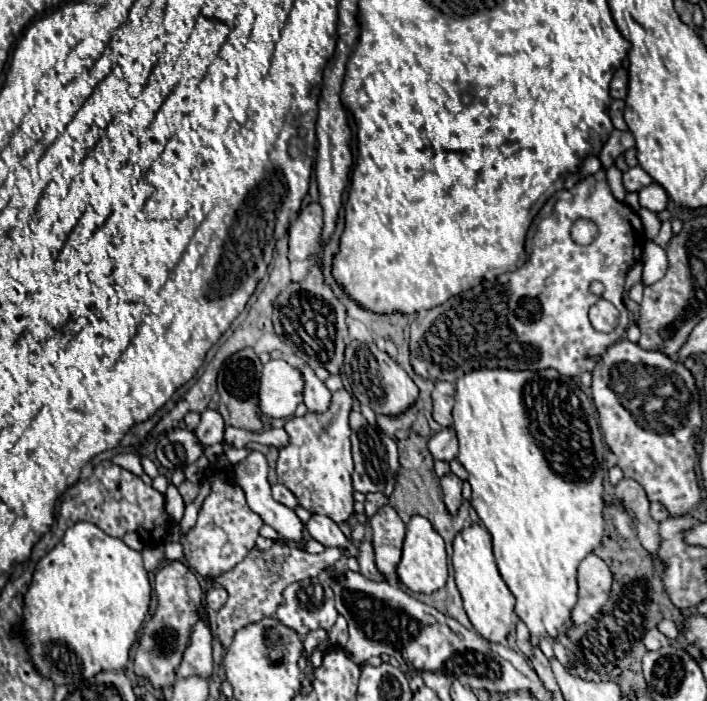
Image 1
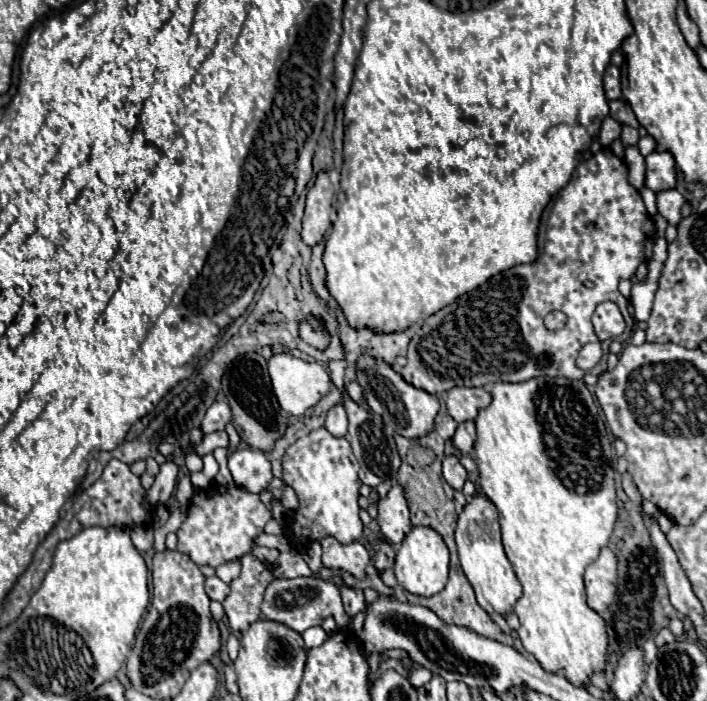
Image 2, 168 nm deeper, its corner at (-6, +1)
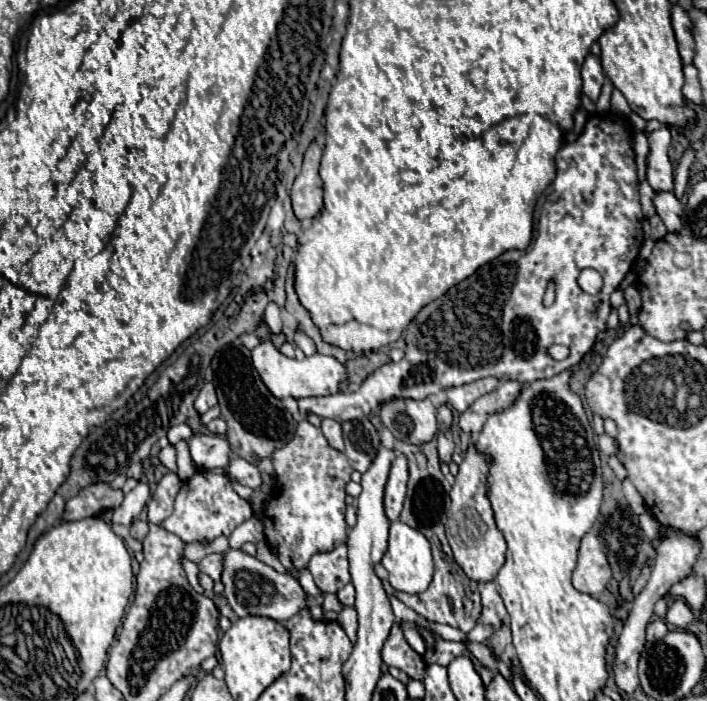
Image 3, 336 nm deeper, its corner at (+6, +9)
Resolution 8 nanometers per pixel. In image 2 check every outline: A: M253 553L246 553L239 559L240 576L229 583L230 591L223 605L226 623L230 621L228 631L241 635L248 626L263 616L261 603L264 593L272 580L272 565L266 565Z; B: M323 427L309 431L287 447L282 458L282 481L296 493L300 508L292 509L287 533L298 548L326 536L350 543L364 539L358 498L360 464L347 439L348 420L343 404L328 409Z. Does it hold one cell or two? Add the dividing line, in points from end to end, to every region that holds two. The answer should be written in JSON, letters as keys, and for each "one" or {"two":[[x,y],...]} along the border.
{"A":"one","B":{"two":[[323,427],[325,426],[335,436],[346,436]]}}

